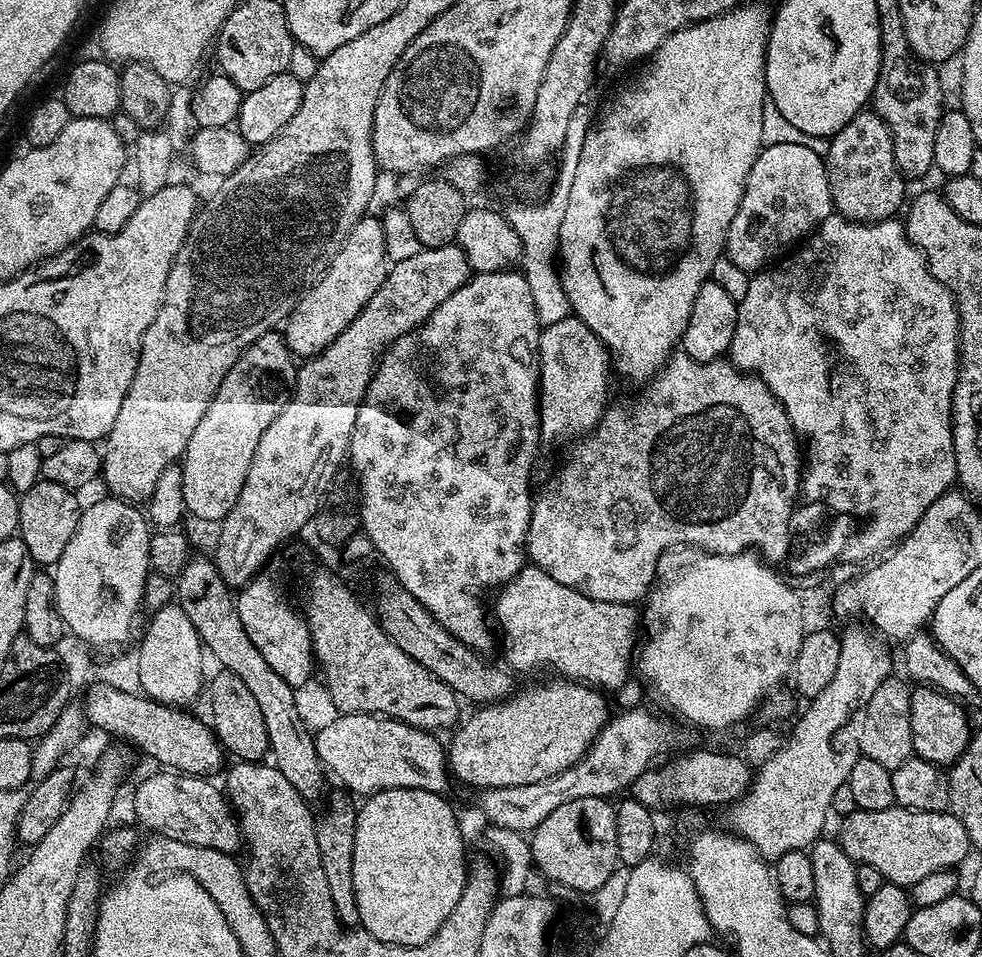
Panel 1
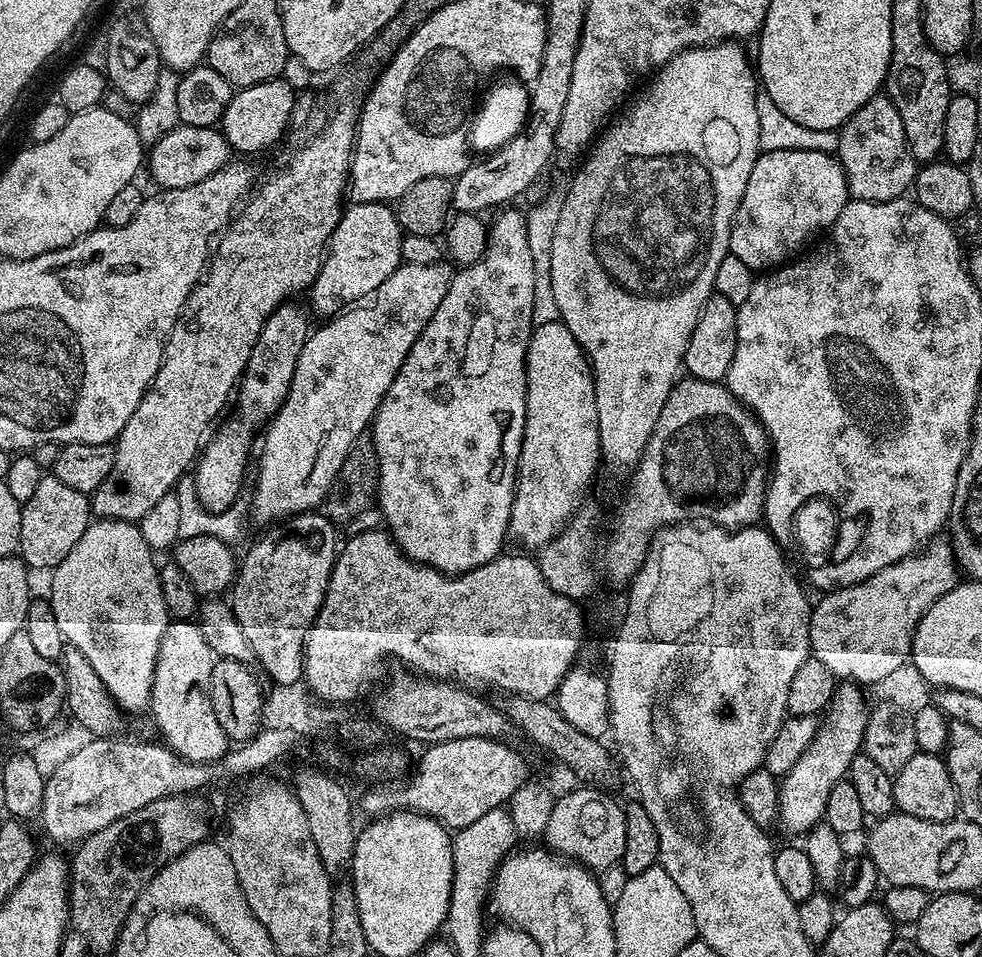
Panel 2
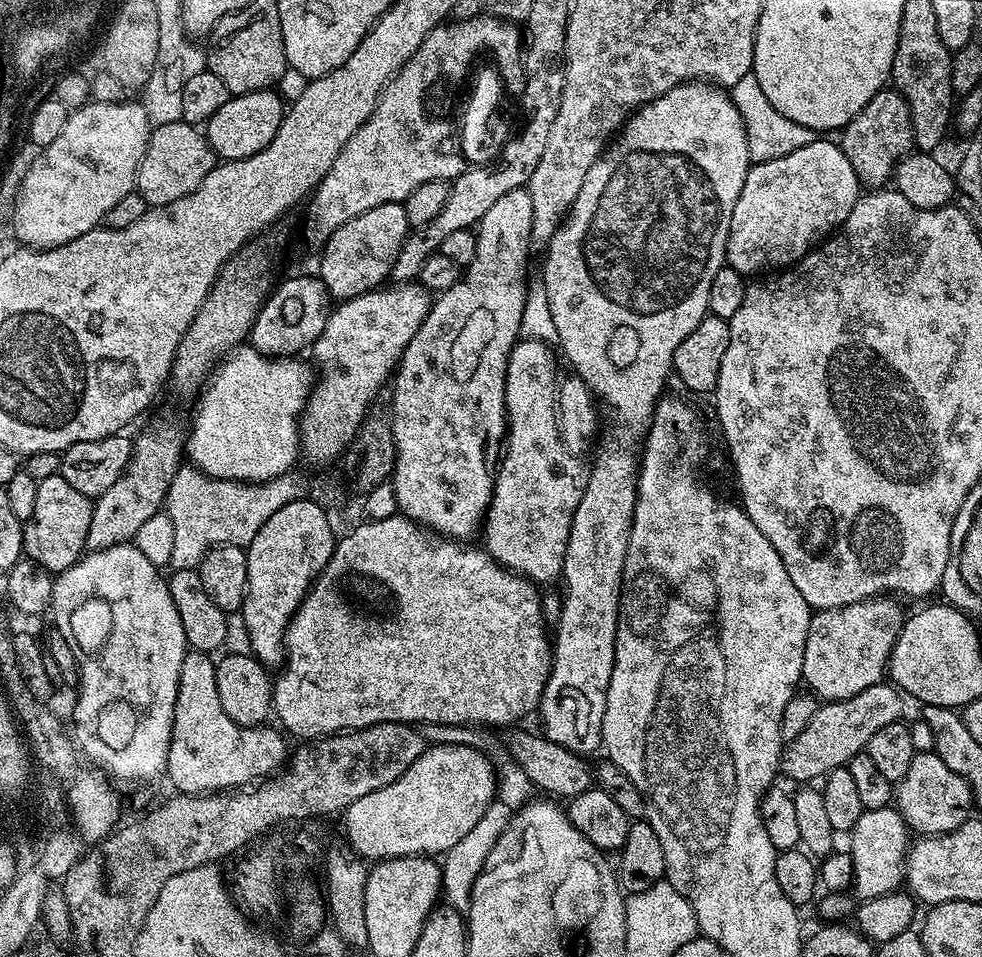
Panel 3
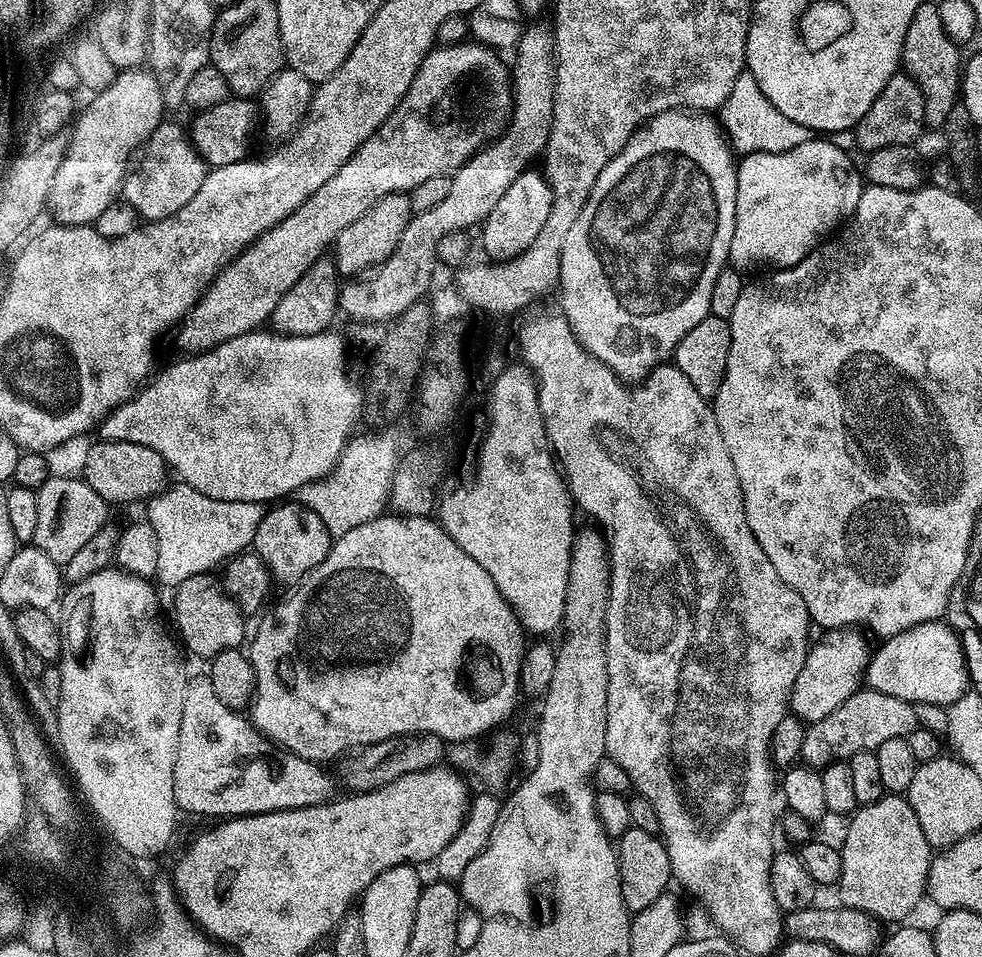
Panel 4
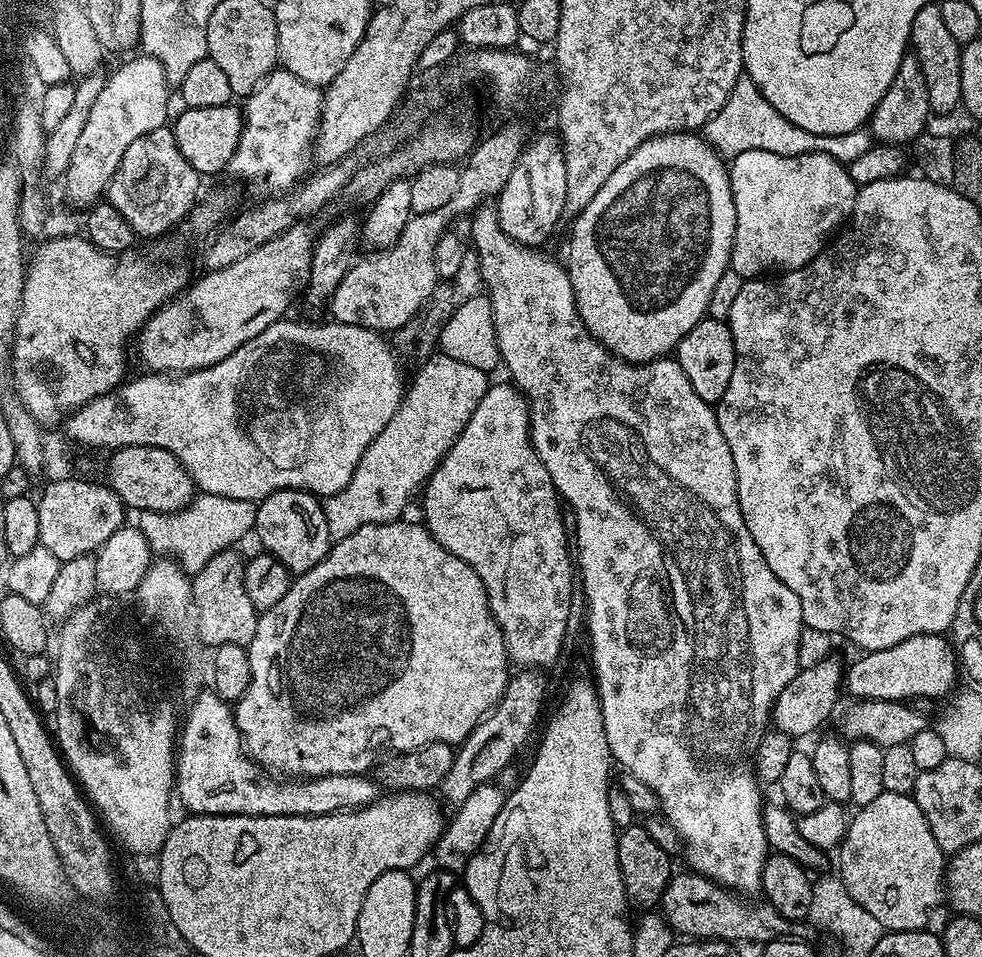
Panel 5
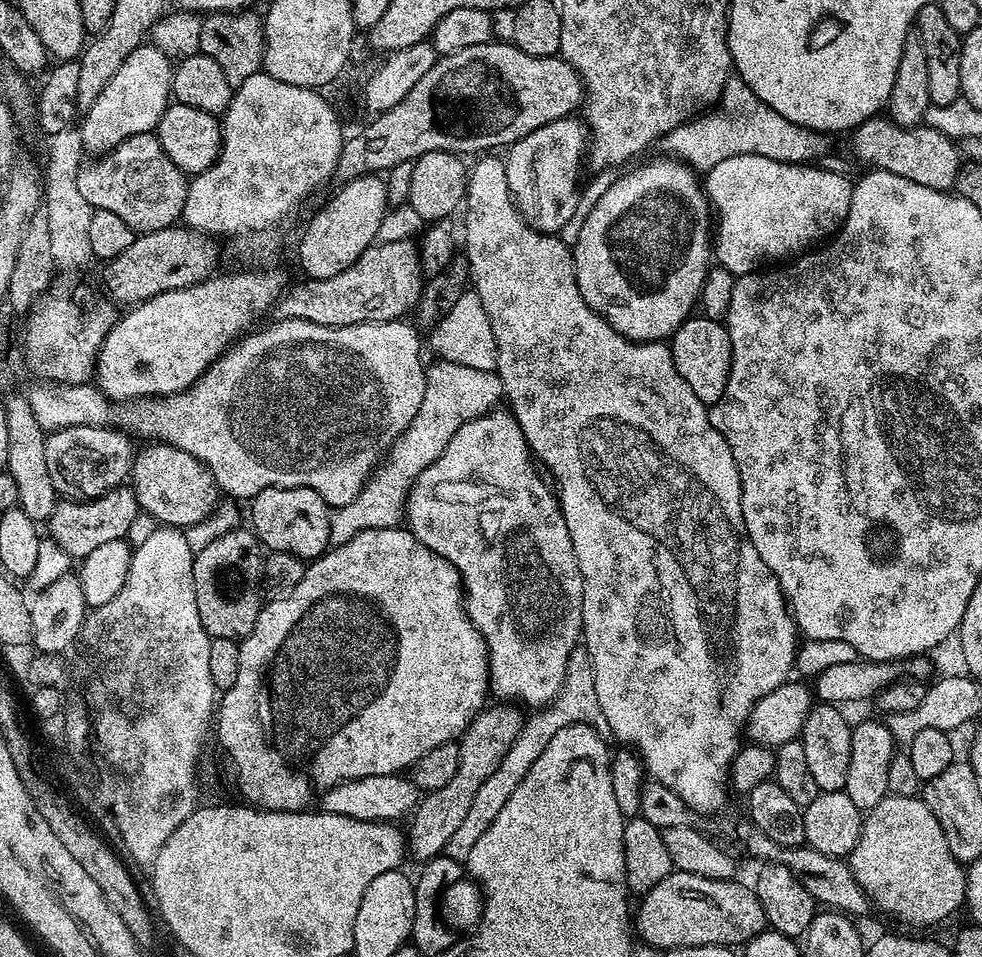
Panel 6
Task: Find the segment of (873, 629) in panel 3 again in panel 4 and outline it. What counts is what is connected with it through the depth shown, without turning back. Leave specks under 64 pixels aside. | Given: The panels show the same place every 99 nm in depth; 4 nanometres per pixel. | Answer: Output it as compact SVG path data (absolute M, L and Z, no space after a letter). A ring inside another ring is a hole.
M855 627L834 628L823 633L820 641L813 643L808 650L808 657L802 666L798 678L794 678L792 699L790 701L791 715L813 724L826 714L838 710L846 698L859 692L866 680L870 647L864 641L865 633Z

